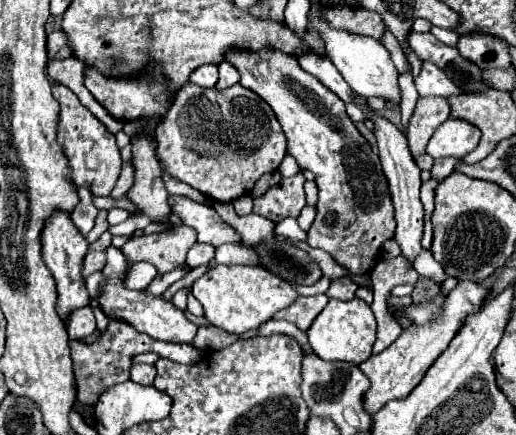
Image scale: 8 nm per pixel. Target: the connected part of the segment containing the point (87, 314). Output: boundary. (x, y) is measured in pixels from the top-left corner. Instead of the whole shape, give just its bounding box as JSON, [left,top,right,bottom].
[68,307,96,339]

